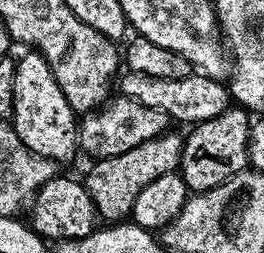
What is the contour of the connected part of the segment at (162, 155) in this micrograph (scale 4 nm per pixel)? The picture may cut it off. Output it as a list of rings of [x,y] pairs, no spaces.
[[[173,133],[160,134],[158,138],[152,138],[135,148],[130,148],[128,152],[123,152],[123,156],[98,158],[92,163],[93,167],[90,168],[89,175],[84,175],[83,181],[97,209],[98,219],[109,224],[128,219],[133,212],[135,196],[142,188],[151,180],[164,174],[172,174],[178,169],[181,163],[183,138],[180,133],[178,135]]]

